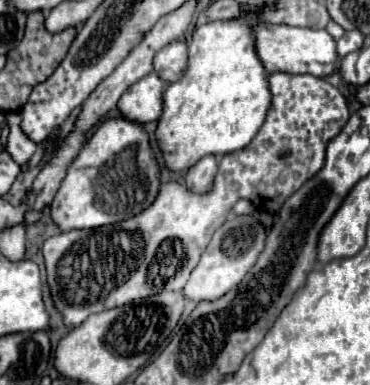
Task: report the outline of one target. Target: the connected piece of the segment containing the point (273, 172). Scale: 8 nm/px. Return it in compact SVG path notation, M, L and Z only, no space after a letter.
M289 72L269 74L269 90L273 98L265 124L249 146L221 158L211 192L193 194L185 186L169 182L161 186L153 206L137 214L137 218L117 222L117 226L63 232L43 244L53 306L69 330L77 328L91 314L103 312L103 308L125 306L161 290L183 290L217 224L225 222L233 204L239 198L247 198L257 208L265 206L265 172L267 212L277 212L281 200L289 198L323 168L327 144L349 120L343 94L321 78Z

